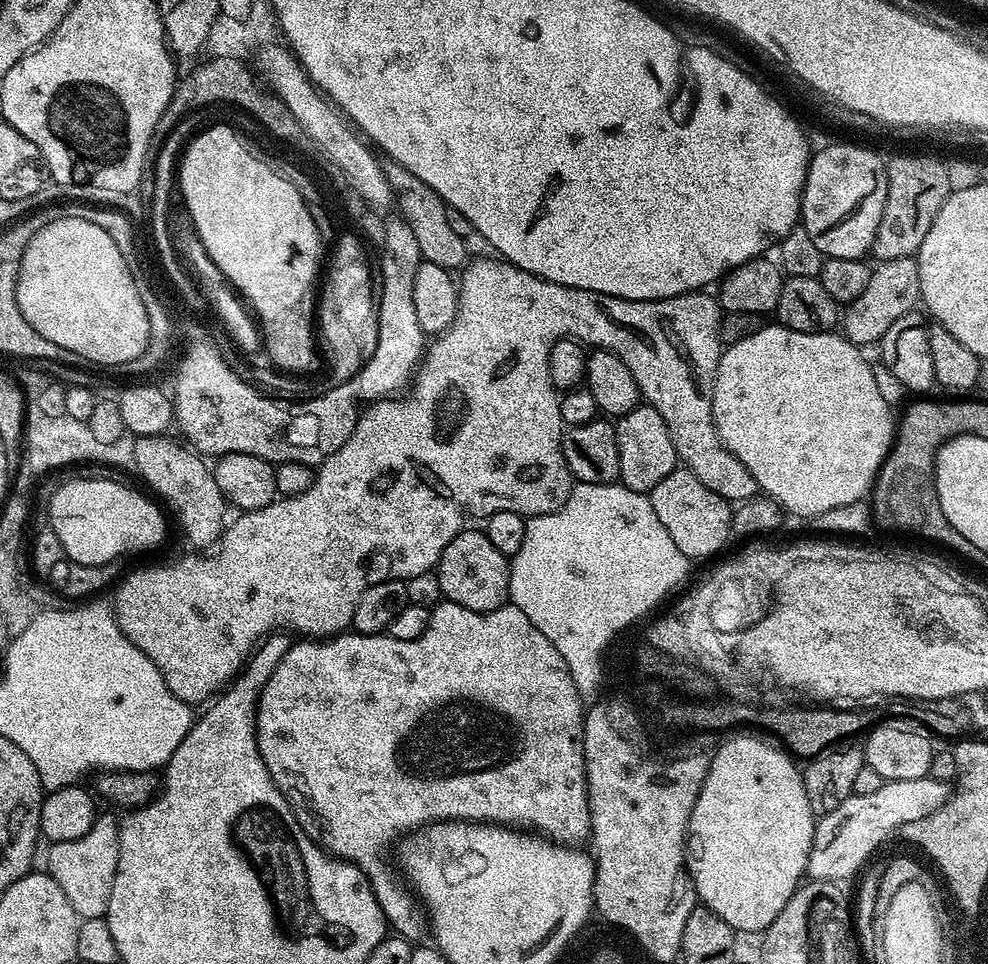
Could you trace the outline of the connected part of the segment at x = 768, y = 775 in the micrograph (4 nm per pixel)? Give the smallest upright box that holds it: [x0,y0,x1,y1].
[686,736,816,934]

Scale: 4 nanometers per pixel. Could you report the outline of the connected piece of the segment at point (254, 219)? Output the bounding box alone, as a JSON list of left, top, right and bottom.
[178,124,322,311]

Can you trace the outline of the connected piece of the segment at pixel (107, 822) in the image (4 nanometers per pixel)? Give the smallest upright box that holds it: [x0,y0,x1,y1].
[48,815,120,920]

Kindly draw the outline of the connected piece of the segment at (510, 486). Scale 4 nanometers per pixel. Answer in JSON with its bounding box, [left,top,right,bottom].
[114,258,758,706]

